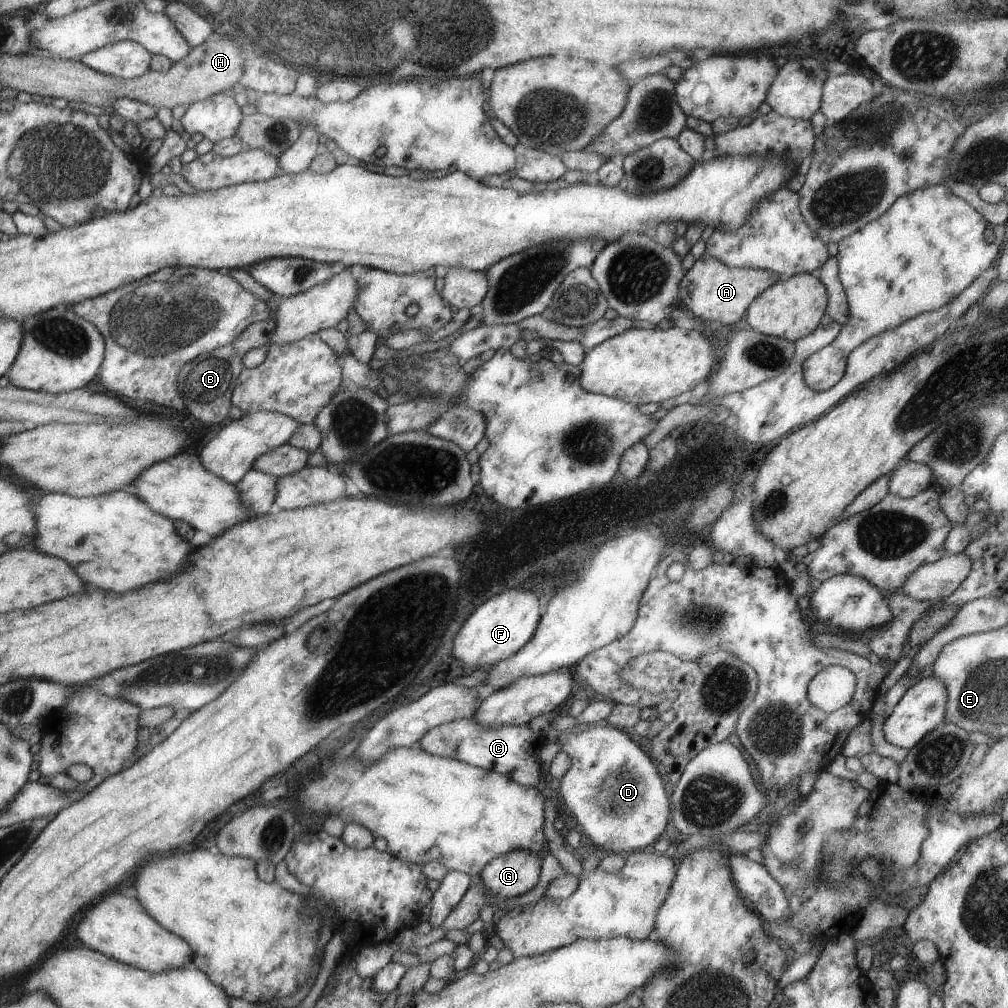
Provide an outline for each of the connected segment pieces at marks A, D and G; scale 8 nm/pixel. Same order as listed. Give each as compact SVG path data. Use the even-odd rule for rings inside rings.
M705 252L691 267L688 267L686 276L680 281L679 292L682 306L690 309L697 317L715 324L733 325L746 314L755 298L780 280L782 279L776 272L726 266Z
M601 723L579 734L562 731L557 741L562 744L560 750L571 756L572 762L570 770L559 779L559 798L564 800L566 808L581 826L581 834L590 838L595 846L600 846L604 853L608 851L626 856L656 842L670 822L670 793L650 756L630 738L628 731Z
M512 850L490 860L480 873L482 882L500 899L514 899L539 882L542 858L536 852Z

